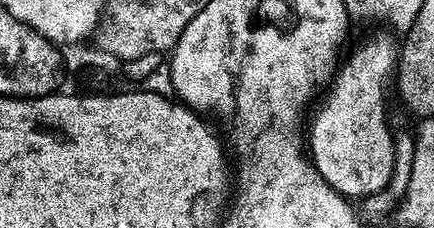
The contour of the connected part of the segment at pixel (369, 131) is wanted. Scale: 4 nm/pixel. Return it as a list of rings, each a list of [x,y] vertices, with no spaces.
[[[376,35],[361,47],[347,52],[341,62],[334,82],[323,92],[320,108],[312,119],[312,128],[306,131],[306,147],[312,164],[318,173],[339,195],[352,201],[360,201],[383,190],[394,173],[395,141],[393,128],[388,128],[388,111],[384,102],[388,99],[388,82],[393,82],[398,71],[398,43],[388,35]]]

